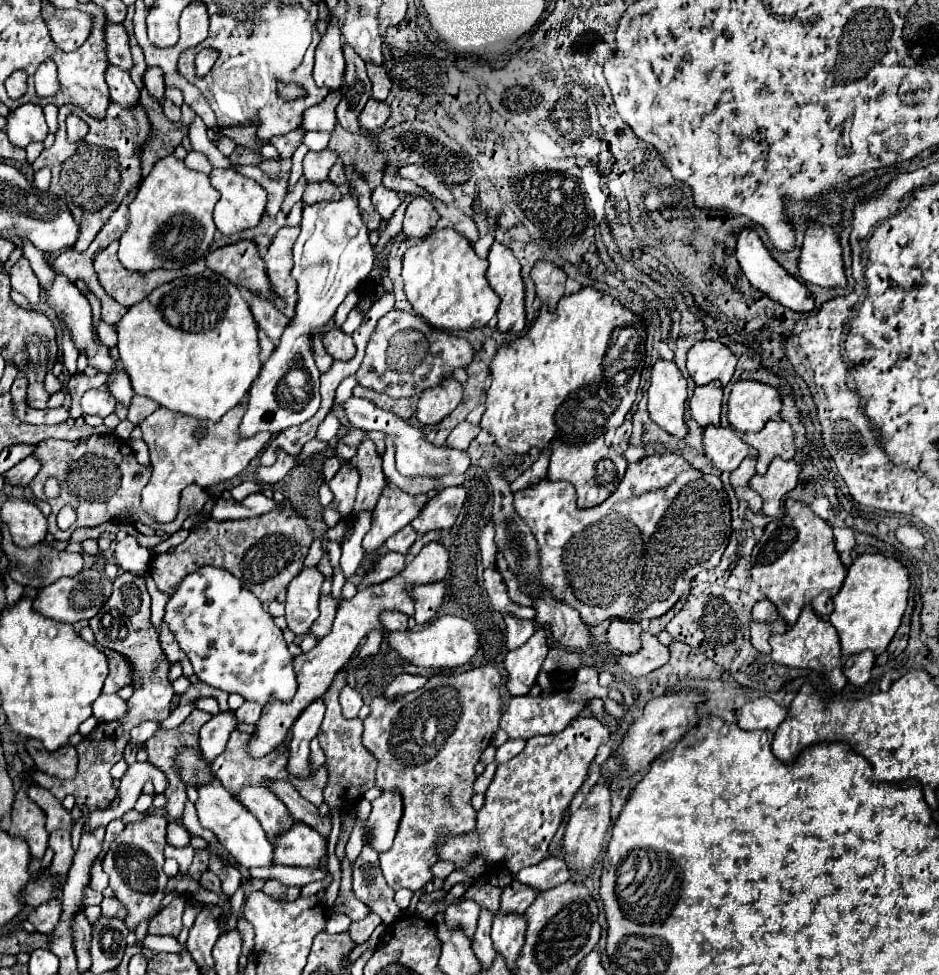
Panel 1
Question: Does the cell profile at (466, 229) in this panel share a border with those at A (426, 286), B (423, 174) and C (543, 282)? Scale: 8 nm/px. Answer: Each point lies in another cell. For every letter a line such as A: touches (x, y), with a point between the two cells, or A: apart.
A: touches (463, 235)
B: touches (445, 203)
C: apart

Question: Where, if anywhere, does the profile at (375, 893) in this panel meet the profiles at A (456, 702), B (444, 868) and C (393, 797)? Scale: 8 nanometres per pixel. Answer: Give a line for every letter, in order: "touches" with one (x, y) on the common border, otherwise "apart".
A: touches (383, 875)
B: apart
C: touches (373, 848)

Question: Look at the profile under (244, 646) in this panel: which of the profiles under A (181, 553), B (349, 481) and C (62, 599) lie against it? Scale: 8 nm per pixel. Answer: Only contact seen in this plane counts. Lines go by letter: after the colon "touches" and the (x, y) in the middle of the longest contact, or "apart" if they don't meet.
A: touches (226, 571)
B: apart
C: apart

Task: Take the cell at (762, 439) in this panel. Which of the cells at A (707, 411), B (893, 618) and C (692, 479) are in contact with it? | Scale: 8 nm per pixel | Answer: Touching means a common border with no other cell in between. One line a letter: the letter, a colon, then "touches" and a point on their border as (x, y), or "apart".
A: apart
B: apart
C: apart

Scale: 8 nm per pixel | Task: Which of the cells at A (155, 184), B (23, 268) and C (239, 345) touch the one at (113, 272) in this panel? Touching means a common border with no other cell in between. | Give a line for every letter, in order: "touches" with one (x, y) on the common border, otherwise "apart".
A: touches (142, 272)
B: apart
C: touches (154, 289)

